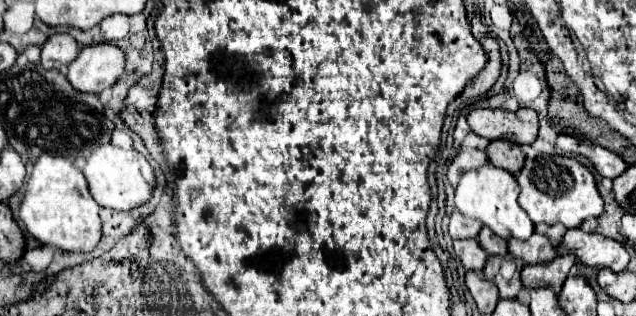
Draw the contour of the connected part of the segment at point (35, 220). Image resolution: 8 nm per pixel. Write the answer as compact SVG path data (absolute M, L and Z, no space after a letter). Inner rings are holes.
M43 155L37 159L21 201L19 217L27 231L43 245L53 245L65 253L91 253L101 239L99 205L87 189L83 173L65 157Z

